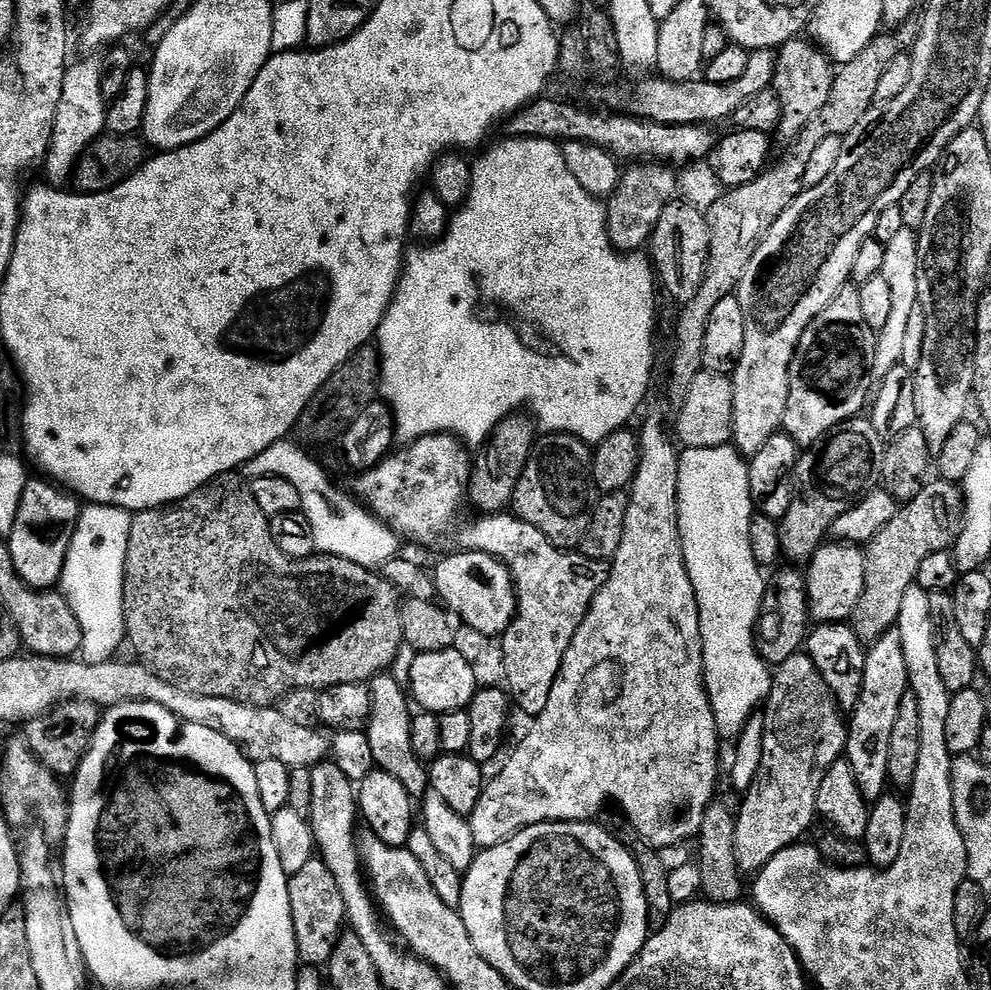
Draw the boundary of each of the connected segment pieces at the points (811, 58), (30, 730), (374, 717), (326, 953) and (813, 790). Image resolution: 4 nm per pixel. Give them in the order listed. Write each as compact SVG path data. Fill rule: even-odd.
M795 38L779 47L771 86L782 106L778 136L791 142L811 120L819 117L822 106L826 106L826 98L830 98L835 77L833 61L811 39Z
M68 700L64 704L60 704L57 708L52 709L51 712L47 712L45 716L40 716L36 720L27 721L23 725L24 732L22 732L22 738L28 743L30 751L50 771L55 772L61 778L71 778L75 776L78 766L82 762L82 758L88 753L90 742L94 738L94 734L100 725L101 715L101 705L90 702L89 700Z
M381 674L370 681L372 701L366 731L376 768L390 774L390 778L395 778L397 782L402 782L408 796L423 798L430 790L428 770L425 761L419 760L414 754L414 746L410 742L410 726L414 712L413 709L408 709L410 696L405 685L401 681L400 684L392 674Z
M314 858L298 870L288 881L290 890L290 914L294 918L294 934L300 955L300 964L304 966L324 966L334 954L340 937L346 931L346 917L342 890L334 882L334 874L324 865L324 861Z
M797 654L795 656L791 656L790 658L786 658L786 662L782 662L781 664L775 665L774 671L772 672L772 689L770 690L770 694L768 695L767 700L764 701L762 705L762 715L764 718L764 737L762 738L762 760L760 765L758 766L758 774L754 778L754 782L750 787L748 787L747 792L743 793L742 799L744 800L740 804L740 812L737 811L735 813L736 818L736 829L734 830L734 858L736 859L736 866L740 869L741 873L744 874L755 874L763 868L766 862L770 862L770 858L774 858L774 854L778 854L782 850L786 850L790 845L803 841L805 839L804 831L807 830L808 827L811 826L812 823L817 823L818 813L816 810L816 799L818 798L818 786L822 786L822 778L826 778L826 770L830 770L830 766L834 766L834 762L838 759L841 759L845 755L846 749L848 747L848 726L846 723L845 713L842 711L839 704L837 704L836 699L834 698L834 694L830 690L830 686L826 686L826 682L822 678L822 674L818 674L818 666L814 666L814 662L809 658L806 654Z

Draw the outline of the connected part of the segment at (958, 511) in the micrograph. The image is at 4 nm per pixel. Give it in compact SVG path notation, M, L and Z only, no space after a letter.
M932 478L912 501L897 507L894 518L863 549L866 582L862 598L852 612L850 623L854 634L865 646L870 646L882 634L896 627L902 597L914 587L918 566L930 554L947 552L956 543L964 514L964 493L949 480Z

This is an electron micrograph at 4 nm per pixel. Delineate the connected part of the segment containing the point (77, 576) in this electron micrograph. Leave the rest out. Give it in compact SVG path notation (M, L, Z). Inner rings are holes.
M88 504L81 511L59 587L84 631L79 655L86 664L107 664L126 640L124 571L133 513L109 504Z

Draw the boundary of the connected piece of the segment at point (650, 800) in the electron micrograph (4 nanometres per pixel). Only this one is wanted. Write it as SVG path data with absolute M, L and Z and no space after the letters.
M648 416L644 420L644 425L638 429L640 460L636 468L636 476L633 478L630 491L628 492L628 509L626 510L626 534L622 534L622 546L618 546L618 554L612 561L608 570L608 577L602 586L602 590L592 600L592 606L589 608L586 618L578 626L578 630L574 634L574 638L570 642L570 650L566 650L566 658L562 658L562 666L558 670L558 678L554 682L554 690L550 690L550 699L546 702L546 710L542 710L540 716L535 717L531 721L532 729L525 734L520 740L520 745L513 750L512 753L507 753L508 761L500 768L500 773L496 777L489 779L482 790L482 798L478 798L478 806L474 806L472 815L468 820L468 825L472 831L472 837L476 843L477 849L483 850L486 848L493 848L498 846L503 840L509 840L516 832L521 832L524 828L529 828L535 824L550 824L553 822L588 822L593 818L601 815L603 806L607 800L616 800L615 807L627 816L628 821L634 825L638 830L638 834L642 834L642 838L653 848L659 850L666 846L674 846L675 844L683 844L691 841L700 831L700 817L703 816L705 808L713 801L716 792L716 740L718 741L718 733L716 730L716 723L712 714L712 707L708 702L708 695L704 690L704 663L702 662L702 654L700 653L700 616L697 614L696 595L694 588L690 586L690 574L684 565L684 555L682 554L682 546L680 545L680 528L676 523L678 522L678 494L680 487L678 486L678 470L680 469L680 457L678 455L678 448L675 443L664 433L664 424L656 416Z

